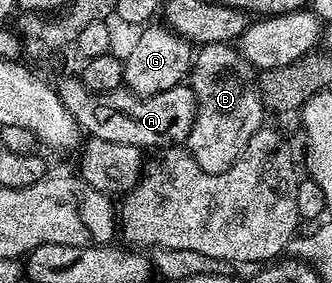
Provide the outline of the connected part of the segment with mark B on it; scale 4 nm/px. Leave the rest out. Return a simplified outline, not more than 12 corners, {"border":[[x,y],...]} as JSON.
{"border":[[204,44],[188,84],[198,109],[185,147],[220,174],[263,127],[256,70]]}

